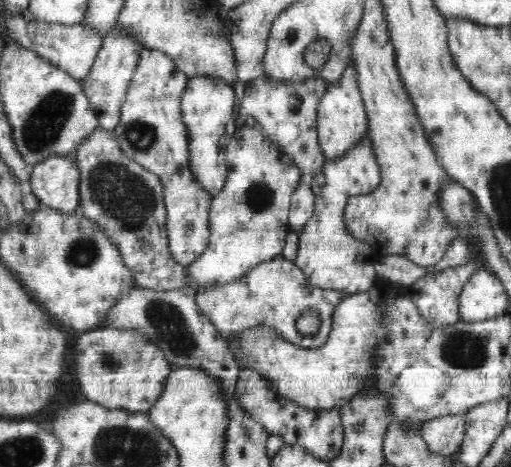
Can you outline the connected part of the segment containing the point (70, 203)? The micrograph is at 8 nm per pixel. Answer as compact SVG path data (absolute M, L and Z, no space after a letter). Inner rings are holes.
M73 153L51 156L35 164L29 181L41 205L57 209L59 213L79 212L79 168Z

